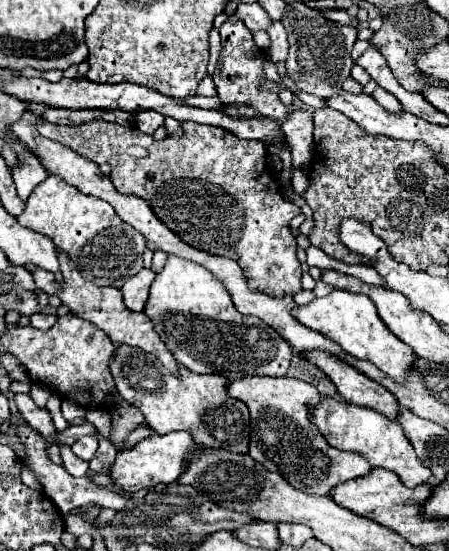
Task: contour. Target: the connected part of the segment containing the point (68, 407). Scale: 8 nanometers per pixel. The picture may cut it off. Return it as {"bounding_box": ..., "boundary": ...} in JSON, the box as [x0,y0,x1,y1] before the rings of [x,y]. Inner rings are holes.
{"bounding_box":[63,400,85,420],"boundary":[[[63,400],[63,416],[65,416],[65,420],[75,420],[75,418],[85,416],[85,410],[73,402]]]}

